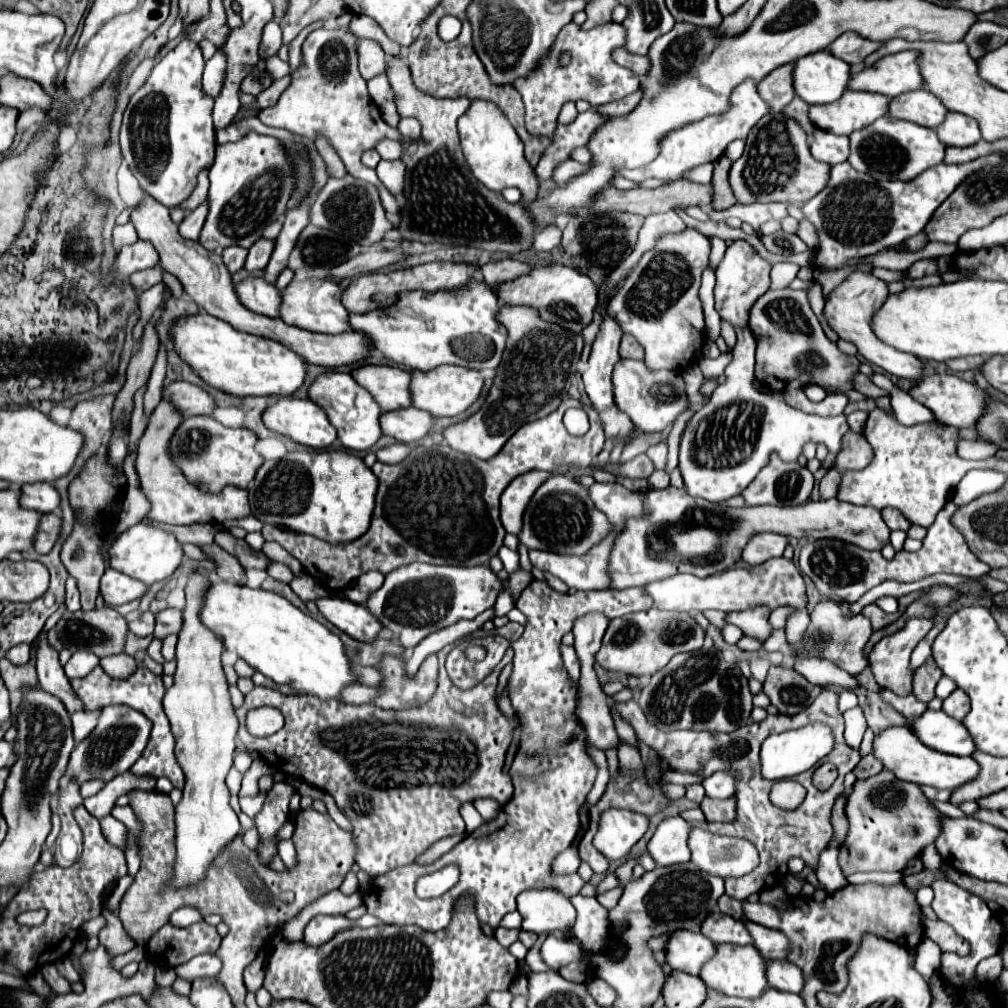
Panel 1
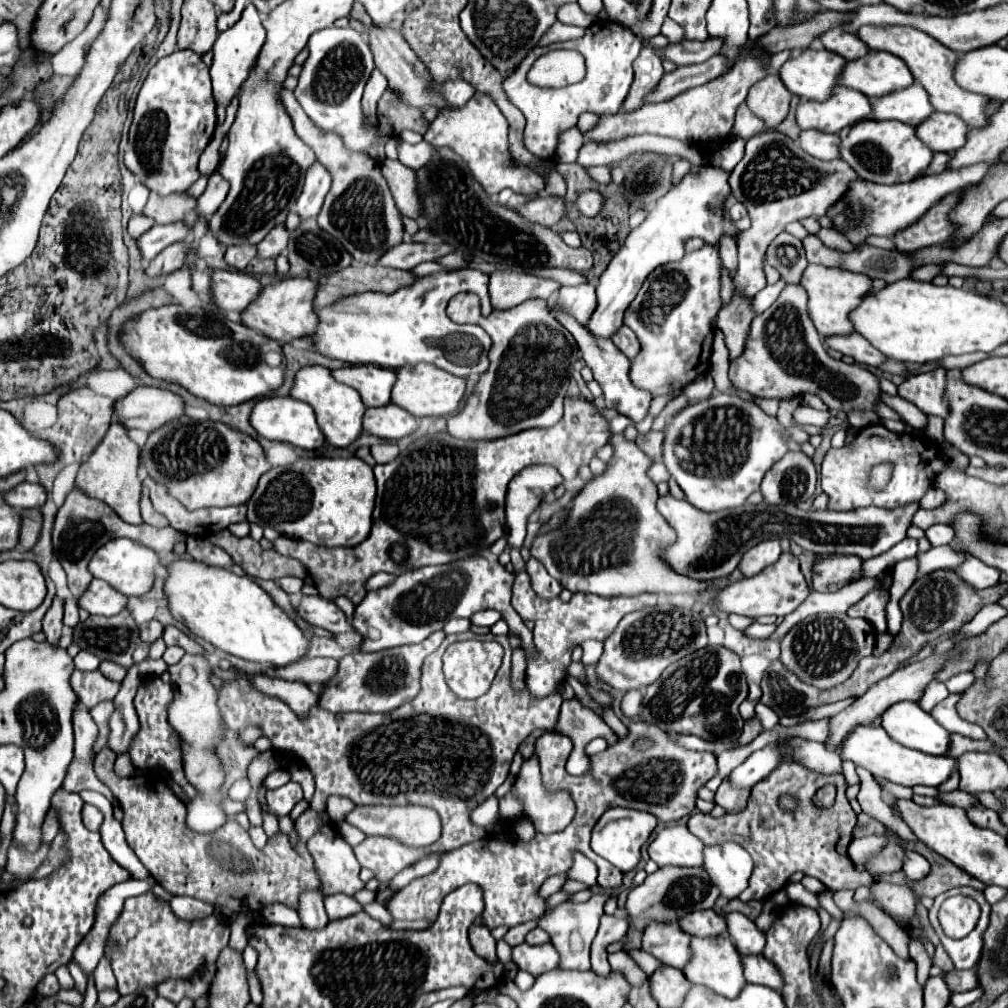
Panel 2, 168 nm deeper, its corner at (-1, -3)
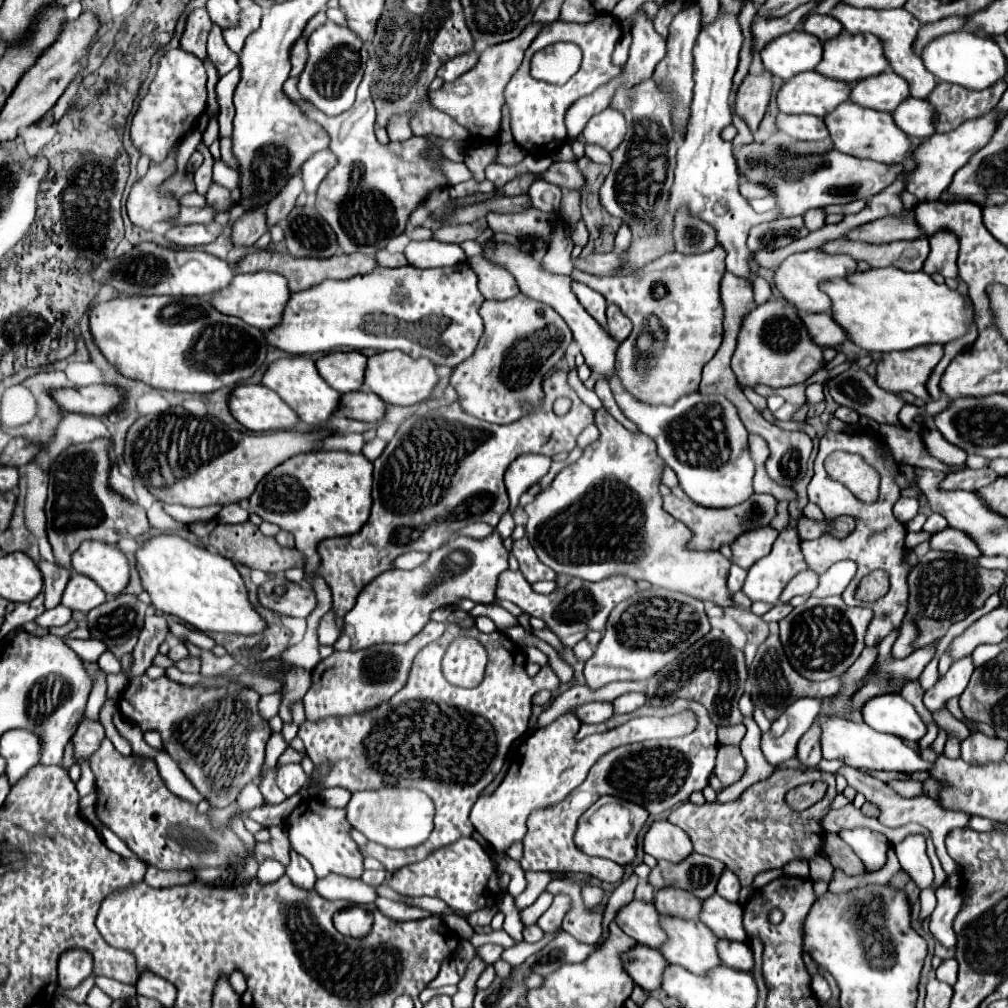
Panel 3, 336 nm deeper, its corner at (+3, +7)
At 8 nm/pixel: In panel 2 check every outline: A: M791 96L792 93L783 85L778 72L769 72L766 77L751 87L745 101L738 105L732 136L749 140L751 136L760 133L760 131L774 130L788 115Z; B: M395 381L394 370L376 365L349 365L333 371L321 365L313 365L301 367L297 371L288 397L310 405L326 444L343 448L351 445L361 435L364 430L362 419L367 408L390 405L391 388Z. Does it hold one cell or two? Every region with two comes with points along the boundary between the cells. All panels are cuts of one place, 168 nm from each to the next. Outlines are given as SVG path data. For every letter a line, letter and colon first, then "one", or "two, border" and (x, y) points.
A: two, border (744, 101), (746, 106), (762, 121), (765, 128)
B: two, border (332, 371), (330, 374), (338, 382), (354, 388), (368, 407)

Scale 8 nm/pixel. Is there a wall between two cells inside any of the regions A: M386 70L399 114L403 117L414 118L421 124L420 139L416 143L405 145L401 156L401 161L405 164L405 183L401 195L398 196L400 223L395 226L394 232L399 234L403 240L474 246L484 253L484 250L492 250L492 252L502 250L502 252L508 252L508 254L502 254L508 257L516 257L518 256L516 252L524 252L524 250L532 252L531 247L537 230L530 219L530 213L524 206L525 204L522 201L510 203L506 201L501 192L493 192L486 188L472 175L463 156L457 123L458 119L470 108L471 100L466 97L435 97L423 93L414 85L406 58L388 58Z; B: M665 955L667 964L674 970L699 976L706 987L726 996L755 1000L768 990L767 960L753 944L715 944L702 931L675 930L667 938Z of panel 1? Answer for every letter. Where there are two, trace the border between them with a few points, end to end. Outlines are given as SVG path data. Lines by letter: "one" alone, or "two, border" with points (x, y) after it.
A: one
B: two, border (717, 945), (713, 956), (701, 968), (699, 975)

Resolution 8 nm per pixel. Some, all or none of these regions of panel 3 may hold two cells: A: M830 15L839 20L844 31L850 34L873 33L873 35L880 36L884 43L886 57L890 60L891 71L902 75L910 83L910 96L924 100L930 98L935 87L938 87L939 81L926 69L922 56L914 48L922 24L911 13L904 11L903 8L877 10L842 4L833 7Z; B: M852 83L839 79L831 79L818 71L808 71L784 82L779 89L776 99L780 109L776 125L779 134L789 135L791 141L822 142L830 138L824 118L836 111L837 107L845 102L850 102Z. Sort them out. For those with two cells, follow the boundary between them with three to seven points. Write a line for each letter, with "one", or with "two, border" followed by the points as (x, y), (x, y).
A: one
B: two, border (780, 112), (788, 114), (808, 113), (823, 118)

